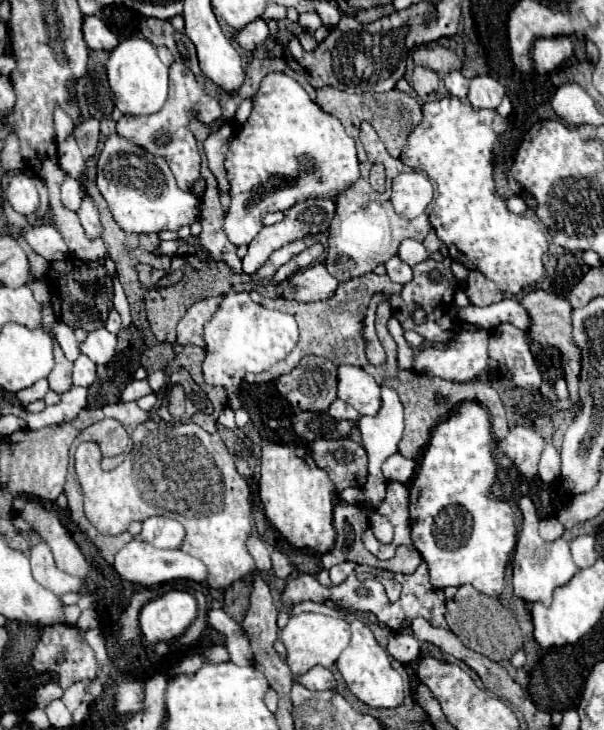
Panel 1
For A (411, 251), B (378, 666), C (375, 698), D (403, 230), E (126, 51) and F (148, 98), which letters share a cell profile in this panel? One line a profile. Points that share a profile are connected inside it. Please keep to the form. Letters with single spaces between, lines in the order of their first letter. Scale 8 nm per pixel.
A
B C
D
E F

